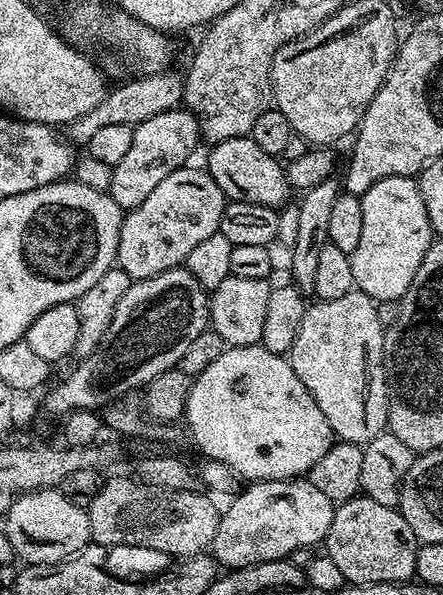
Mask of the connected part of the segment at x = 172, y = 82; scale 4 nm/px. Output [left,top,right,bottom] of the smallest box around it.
[64,71,184,147]

